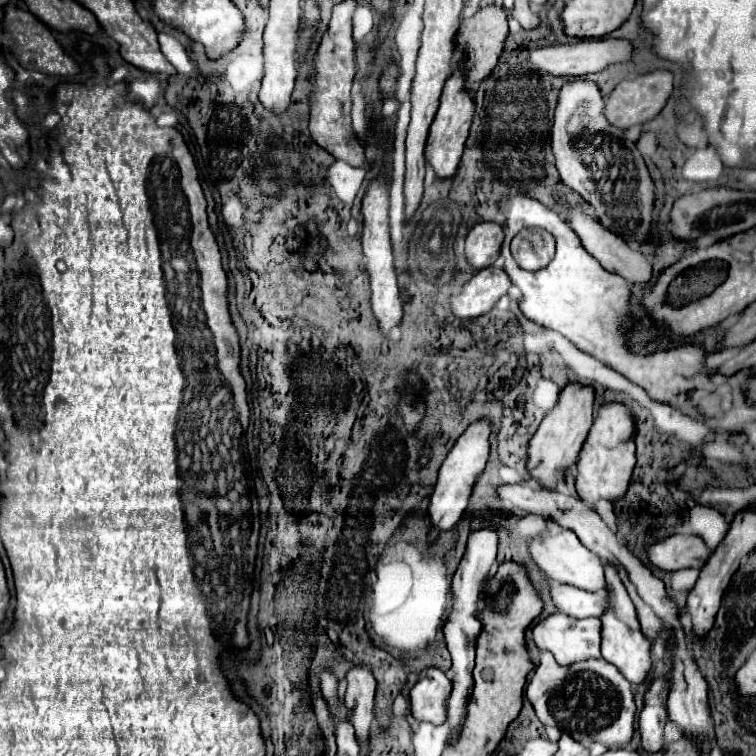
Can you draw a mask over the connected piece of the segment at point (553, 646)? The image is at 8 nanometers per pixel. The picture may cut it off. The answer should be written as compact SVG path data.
M556 612L546 616L532 628L532 640L540 650L552 652L558 664L568 666L570 662L580 662L582 658L600 658L600 626L602 624L598 618L574 620L566 614Z

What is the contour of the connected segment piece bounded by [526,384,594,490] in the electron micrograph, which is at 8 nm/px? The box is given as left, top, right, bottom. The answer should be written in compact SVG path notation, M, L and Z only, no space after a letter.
M568 384L560 392L556 408L542 420L540 428L536 430L536 434L528 444L526 470L536 482L540 482L544 490L556 490L558 472L562 474L578 462L578 454L586 442L592 422L594 422L594 390L580 384Z

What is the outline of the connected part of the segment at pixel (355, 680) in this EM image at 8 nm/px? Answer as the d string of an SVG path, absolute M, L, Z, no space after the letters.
M358 664L346 674L346 708L348 720L352 722L354 730L358 732L360 744L366 742L370 724L374 720L374 692L376 692L376 678L368 664Z

